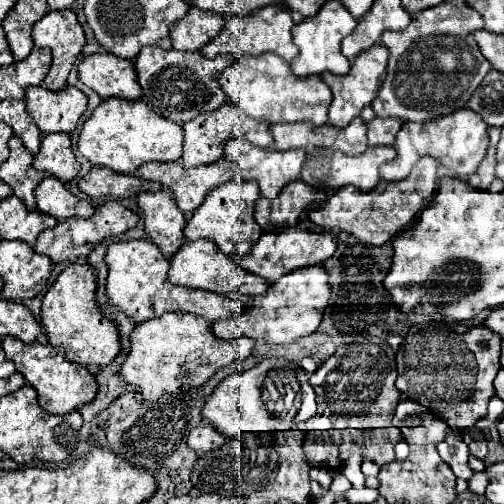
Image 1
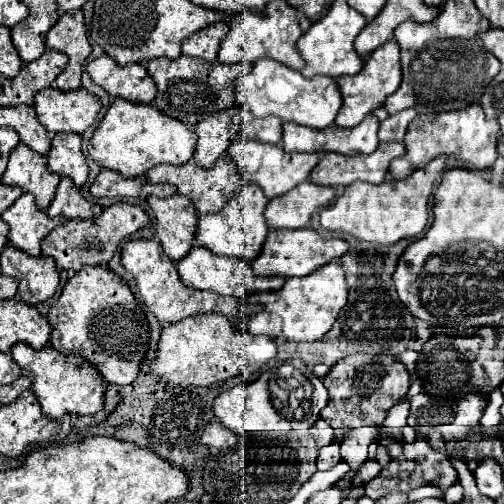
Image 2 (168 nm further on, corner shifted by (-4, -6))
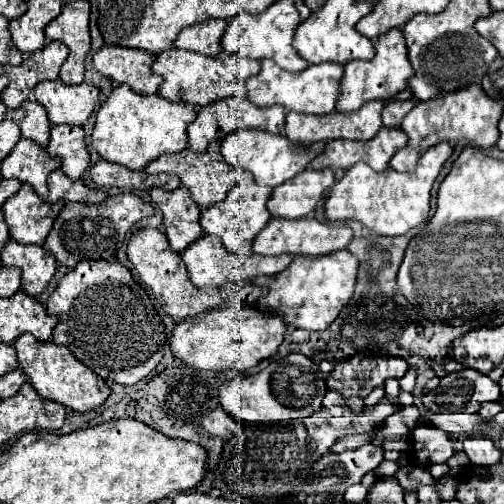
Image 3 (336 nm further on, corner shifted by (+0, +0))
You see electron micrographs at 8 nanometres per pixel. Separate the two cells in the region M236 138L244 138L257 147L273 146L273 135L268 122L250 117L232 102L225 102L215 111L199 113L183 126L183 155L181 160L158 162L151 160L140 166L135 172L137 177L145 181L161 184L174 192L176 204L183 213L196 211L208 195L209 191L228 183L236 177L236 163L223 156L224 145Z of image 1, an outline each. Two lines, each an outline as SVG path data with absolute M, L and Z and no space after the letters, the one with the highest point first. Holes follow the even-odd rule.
M225 102L215 111L199 113L183 126L183 155L181 162L187 168L218 161L223 156L224 145L236 138L244 138L257 147L273 146L273 135L268 122L250 117L232 102Z
M222 156L218 161L214 161L214 163L187 168L181 160L173 162L151 160L151 162L140 166L135 174L145 181L159 182L161 188L171 189L174 192L176 204L178 204L179 209L183 213L192 213L192 211L196 211L204 203L210 190L220 187L220 185L228 183L230 179L236 177L236 163Z

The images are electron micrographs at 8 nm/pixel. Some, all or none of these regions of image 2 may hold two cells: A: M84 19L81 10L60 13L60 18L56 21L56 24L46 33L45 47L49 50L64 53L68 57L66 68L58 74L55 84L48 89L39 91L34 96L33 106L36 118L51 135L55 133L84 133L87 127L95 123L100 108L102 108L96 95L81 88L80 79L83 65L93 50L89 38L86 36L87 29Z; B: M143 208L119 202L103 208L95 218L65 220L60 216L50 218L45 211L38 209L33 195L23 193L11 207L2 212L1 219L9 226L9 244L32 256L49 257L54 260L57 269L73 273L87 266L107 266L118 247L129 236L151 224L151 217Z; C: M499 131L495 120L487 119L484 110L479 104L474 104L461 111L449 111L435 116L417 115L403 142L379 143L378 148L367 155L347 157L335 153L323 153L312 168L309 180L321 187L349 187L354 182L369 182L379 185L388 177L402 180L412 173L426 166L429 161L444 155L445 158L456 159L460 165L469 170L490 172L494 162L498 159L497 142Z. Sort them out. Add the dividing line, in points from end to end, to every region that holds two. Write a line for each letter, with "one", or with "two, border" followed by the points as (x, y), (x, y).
A: two, border (53, 85), (63, 91), (80, 88)
B: two, border (65, 220), (41, 241), (41, 255)
C: two, border (403, 142), (405, 152), (389, 163), (388, 176)

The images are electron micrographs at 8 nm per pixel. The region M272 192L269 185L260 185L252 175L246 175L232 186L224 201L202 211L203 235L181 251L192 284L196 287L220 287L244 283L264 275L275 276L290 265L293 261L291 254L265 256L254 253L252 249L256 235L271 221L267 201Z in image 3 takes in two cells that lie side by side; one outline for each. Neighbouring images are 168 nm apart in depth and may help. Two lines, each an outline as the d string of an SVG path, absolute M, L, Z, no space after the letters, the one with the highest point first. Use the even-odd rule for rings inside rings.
M246 175L244 179L240 179L236 185L232 186L224 201L211 205L206 211L202 211L200 223L203 234L219 237L229 253L240 256L252 254L256 235L263 231L268 221L271 221L267 201L272 192L273 188L269 185L260 185L252 175Z
M206 234L181 251L181 257L186 264L190 281L196 287L220 287L224 284L244 283L246 280L253 281L264 275L275 276L275 274L284 271L293 261L291 254L265 256L253 252L248 256L235 255L225 249L219 237Z

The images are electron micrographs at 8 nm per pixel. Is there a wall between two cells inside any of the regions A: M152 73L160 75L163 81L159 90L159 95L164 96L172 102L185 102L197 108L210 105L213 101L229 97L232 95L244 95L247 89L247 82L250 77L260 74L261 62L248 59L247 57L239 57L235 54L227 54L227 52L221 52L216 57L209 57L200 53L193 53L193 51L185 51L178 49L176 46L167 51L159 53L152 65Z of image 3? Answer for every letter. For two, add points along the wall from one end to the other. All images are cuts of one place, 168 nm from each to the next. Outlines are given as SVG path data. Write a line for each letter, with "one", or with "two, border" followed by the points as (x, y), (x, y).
A: one

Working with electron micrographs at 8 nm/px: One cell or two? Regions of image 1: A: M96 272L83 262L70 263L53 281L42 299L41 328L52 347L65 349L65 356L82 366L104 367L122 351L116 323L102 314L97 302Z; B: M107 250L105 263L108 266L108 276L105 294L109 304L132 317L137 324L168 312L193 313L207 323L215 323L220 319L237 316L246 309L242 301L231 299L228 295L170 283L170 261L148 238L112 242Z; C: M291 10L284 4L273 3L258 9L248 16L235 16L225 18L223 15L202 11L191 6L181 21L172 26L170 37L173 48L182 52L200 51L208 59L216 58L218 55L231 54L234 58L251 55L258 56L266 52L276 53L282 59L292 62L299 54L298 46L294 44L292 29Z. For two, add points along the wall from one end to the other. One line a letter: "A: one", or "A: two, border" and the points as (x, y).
A: one
B: one
C: two, border (226, 19), (218, 34), (198, 49)

